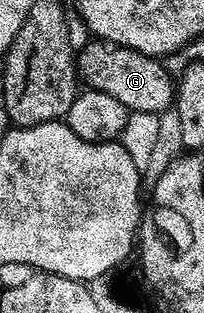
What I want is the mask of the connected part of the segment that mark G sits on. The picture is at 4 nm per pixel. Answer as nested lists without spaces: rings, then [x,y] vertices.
[[[90,41],[76,55],[78,78],[89,90],[116,97],[116,101],[120,101],[120,105],[124,105],[127,112],[139,111],[156,116],[171,110],[176,99],[175,76],[170,76],[162,63],[165,62],[161,58],[103,41]]]

